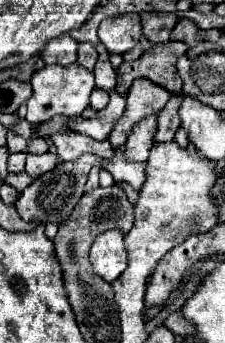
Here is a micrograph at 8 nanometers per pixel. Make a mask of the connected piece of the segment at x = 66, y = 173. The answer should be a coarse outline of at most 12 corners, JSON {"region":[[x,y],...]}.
{"region":[[84,154],[38,176],[18,198],[26,222],[60,224],[84,194]]}

